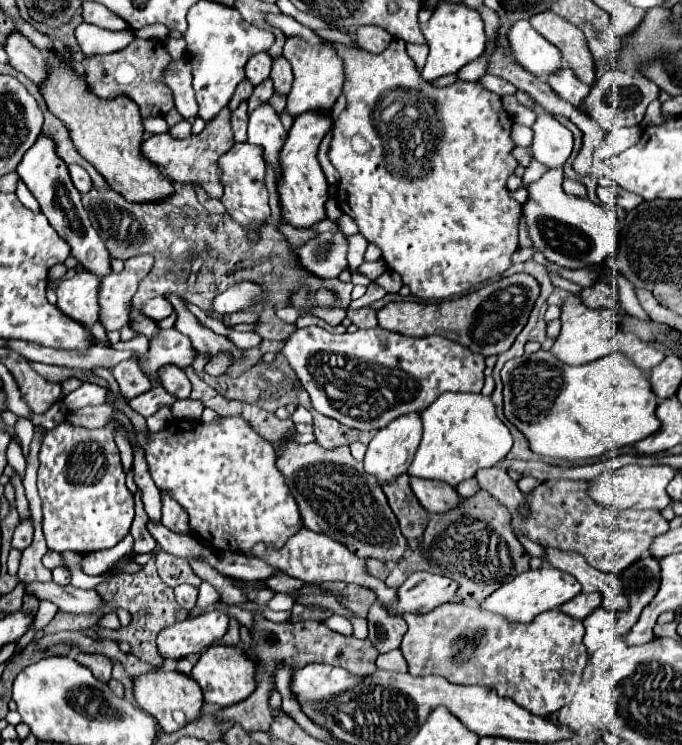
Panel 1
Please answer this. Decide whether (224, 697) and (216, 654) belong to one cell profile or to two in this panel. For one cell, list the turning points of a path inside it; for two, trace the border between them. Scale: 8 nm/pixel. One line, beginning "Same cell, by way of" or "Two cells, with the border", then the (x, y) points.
Same cell, by way of (226, 697)

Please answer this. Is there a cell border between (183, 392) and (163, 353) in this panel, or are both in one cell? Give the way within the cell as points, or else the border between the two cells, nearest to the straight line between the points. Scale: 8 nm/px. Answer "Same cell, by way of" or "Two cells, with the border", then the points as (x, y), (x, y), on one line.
Two cells, with the border (160, 384), (158, 370), (161, 367), (164, 367), (168, 364), (175, 364), (177, 367), (184, 368)

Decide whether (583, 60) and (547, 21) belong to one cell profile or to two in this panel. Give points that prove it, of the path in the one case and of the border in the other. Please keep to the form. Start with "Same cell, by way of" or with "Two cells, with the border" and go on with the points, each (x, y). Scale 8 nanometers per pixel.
Same cell, by way of (584, 58)

